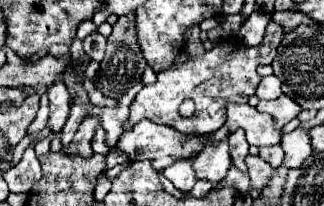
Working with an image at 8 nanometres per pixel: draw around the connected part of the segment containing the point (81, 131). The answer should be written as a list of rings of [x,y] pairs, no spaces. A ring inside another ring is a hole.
[[[88,114],[86,120],[82,120],[82,124],[80,124],[80,128],[78,128],[78,132],[76,132],[76,136],[74,136],[68,152],[70,154],[78,154],[78,156],[92,156],[92,144],[90,142],[92,142],[92,138],[96,134],[96,128],[100,124],[102,122],[100,122],[98,116]]]

